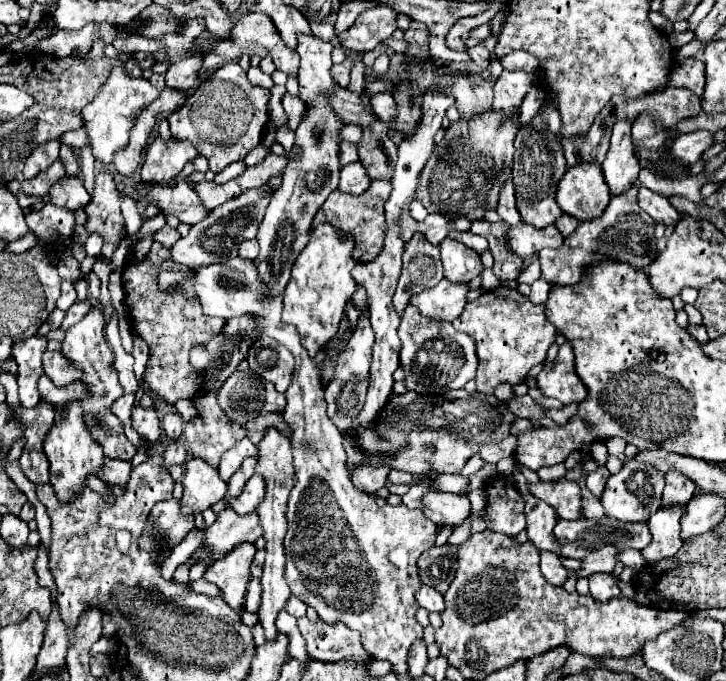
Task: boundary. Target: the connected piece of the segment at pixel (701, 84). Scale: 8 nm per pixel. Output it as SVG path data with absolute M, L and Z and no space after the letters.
M685 58L675 64L675 68L669 74L667 86L681 86L693 90L695 96L701 98L705 90L705 66L697 58Z

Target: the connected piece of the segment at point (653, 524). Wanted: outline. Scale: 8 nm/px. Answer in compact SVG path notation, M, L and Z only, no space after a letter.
M661 506L653 518L649 518L649 530L651 530L651 544L641 550L647 562L657 562L661 558L671 558L677 554L677 550L683 546L681 540L681 514L685 512L685 506L671 508Z

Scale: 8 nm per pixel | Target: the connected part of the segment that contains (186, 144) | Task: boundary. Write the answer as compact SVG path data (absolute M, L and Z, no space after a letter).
M157 136L147 146L145 162L141 164L141 178L143 182L167 184L195 156L197 150L189 140L177 140L177 138L163 140L161 136Z

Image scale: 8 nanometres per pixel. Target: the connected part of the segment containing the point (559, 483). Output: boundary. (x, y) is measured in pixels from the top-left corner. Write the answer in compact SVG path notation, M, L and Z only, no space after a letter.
M553 480L529 484L529 492L557 510L559 518L579 520L581 518L581 484L575 480Z

